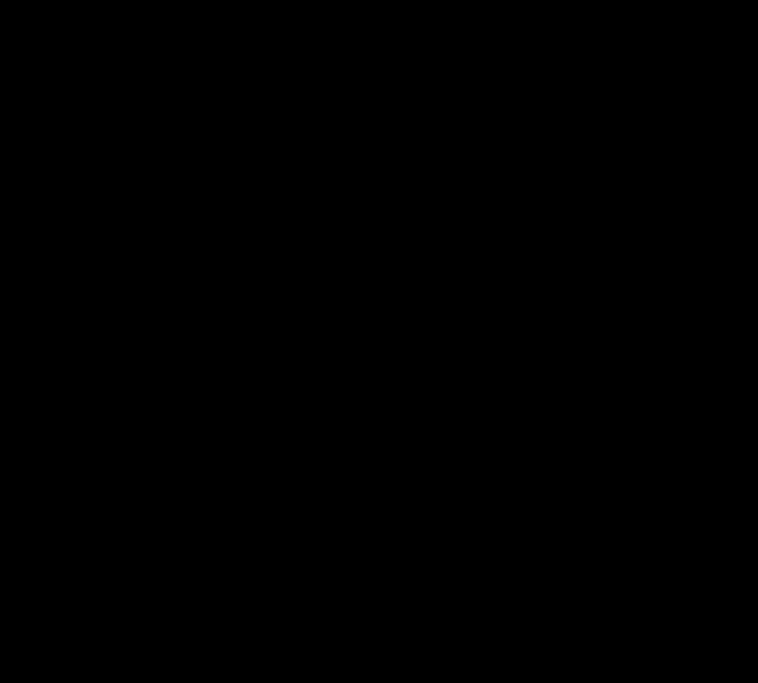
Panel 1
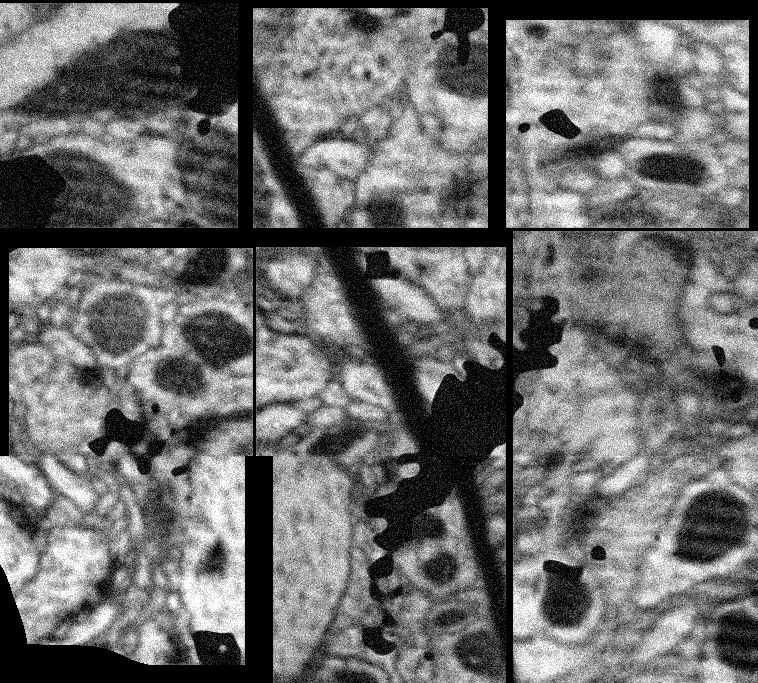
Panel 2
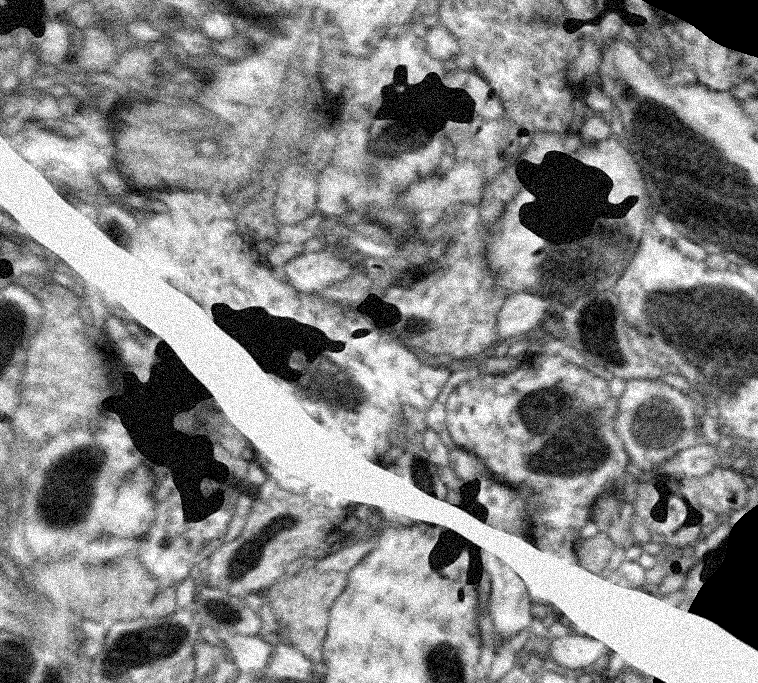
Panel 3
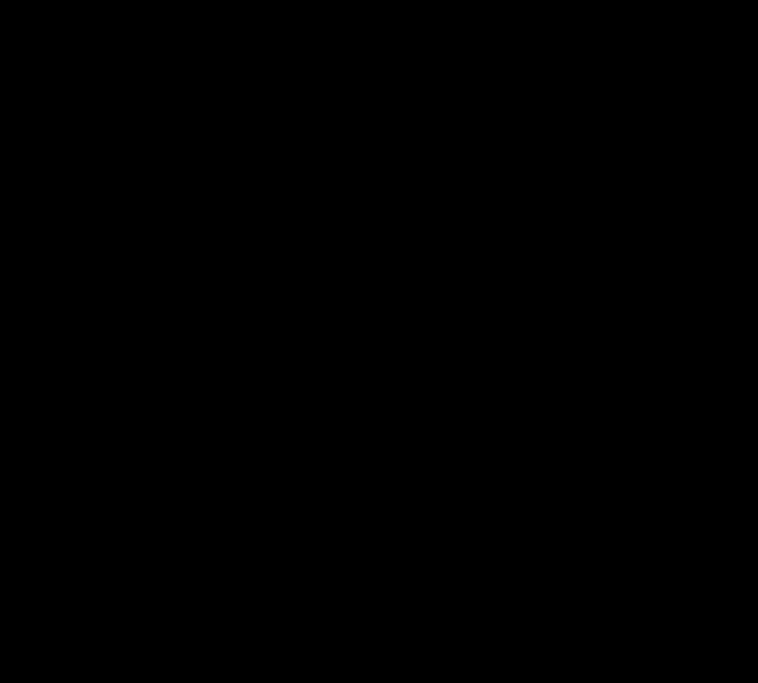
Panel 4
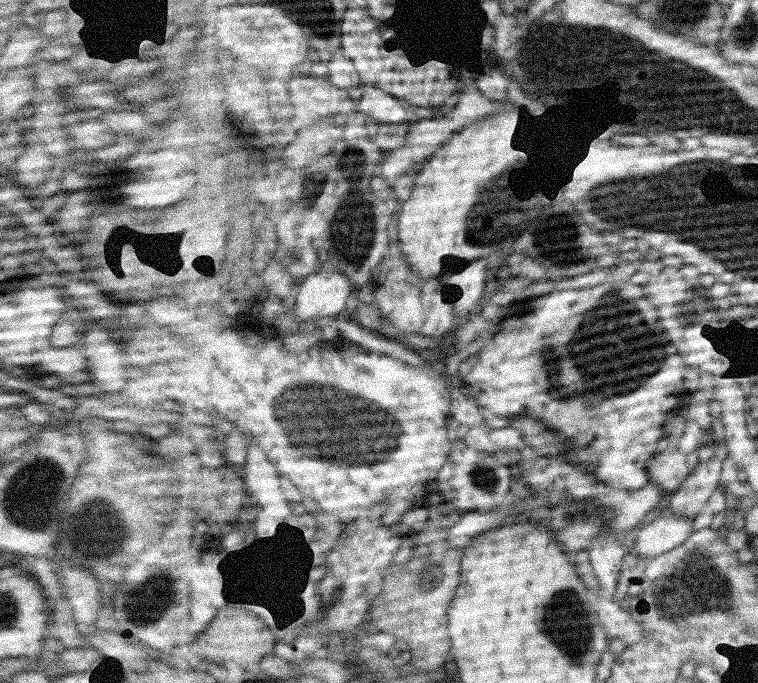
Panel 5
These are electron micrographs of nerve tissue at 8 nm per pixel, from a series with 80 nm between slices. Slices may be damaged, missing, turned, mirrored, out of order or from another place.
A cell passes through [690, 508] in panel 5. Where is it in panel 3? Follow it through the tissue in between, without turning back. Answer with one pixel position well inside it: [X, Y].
[629, 577]

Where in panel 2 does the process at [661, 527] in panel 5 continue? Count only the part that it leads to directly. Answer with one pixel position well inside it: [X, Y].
[79, 490]

